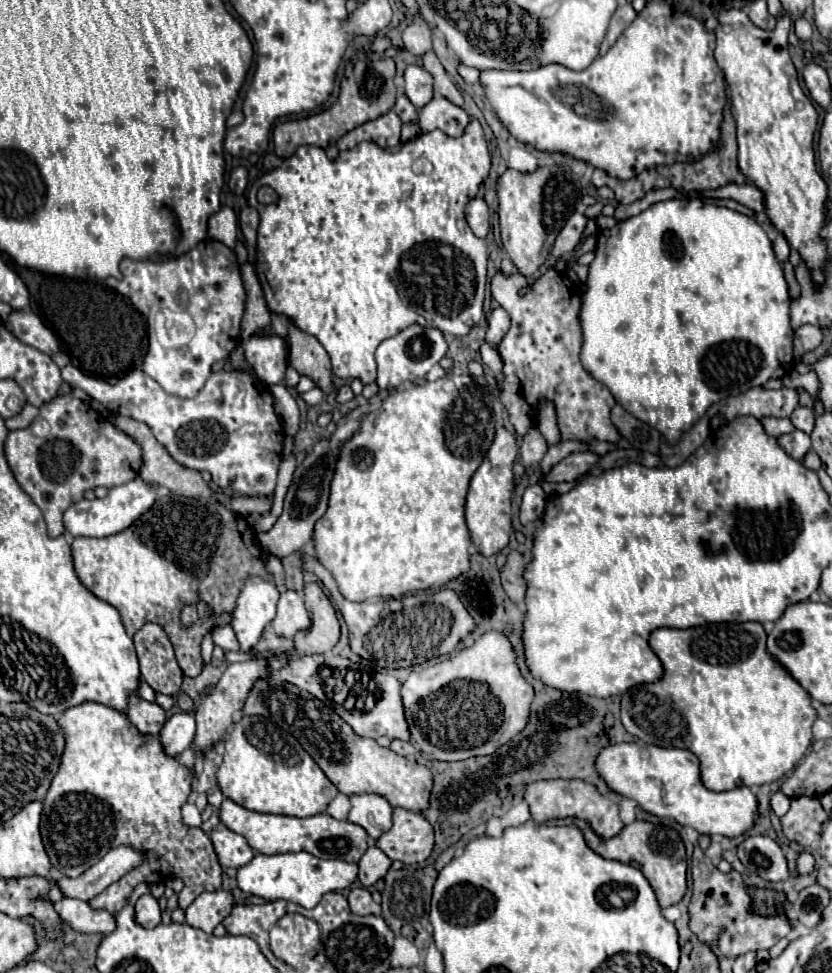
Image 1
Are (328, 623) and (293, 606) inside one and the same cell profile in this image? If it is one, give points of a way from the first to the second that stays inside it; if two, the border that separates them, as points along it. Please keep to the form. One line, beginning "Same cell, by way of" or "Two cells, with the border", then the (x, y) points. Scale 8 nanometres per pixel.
Two cells, with the border (293, 638), (296, 636), (296, 633), (299, 633), (301, 630), (308, 629), (311, 623), (308, 610), (305, 606), (305, 601), (303, 600), (302, 593)

